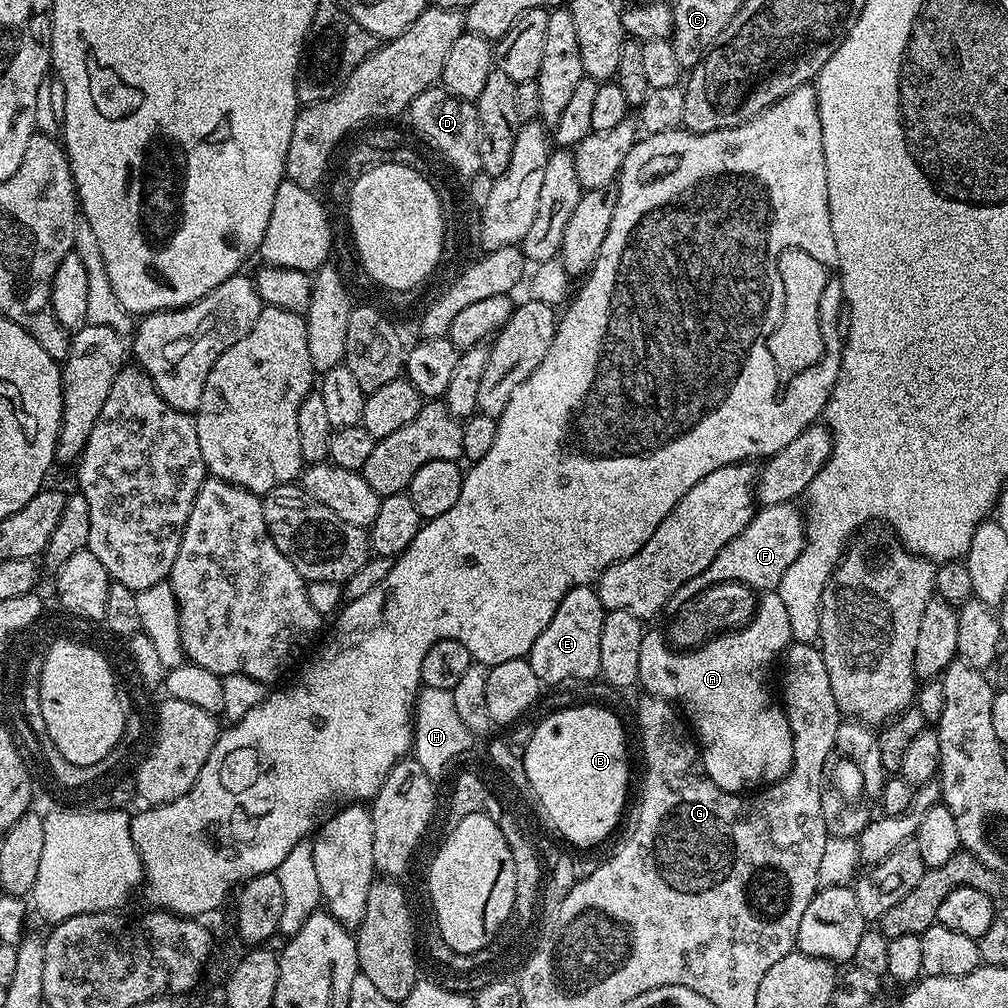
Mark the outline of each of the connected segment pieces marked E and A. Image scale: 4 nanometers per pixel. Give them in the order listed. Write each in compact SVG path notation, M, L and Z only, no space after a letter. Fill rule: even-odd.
M579 584L564 595L562 602L558 602L558 610L554 610L554 618L550 618L550 626L538 634L526 657L534 674L538 674L541 685L564 684L567 680L592 680L600 676L598 654L602 647L605 611L595 587Z
M776 590L765 591L759 597L756 615L747 625L739 630L717 635L699 648L679 651L668 644L663 631L648 630L644 633L642 651L638 657L639 687L644 687L643 691L647 695L661 696L663 700L675 702L682 712L684 707L683 715L690 721L698 741L704 773L722 790L743 793L747 784L767 786L782 779L790 770L794 758L794 742L788 713L777 701L777 705L772 701L767 680L768 667L779 656L781 659L782 653L791 643L793 638L790 617L787 616L786 606L782 606L782 598Z

